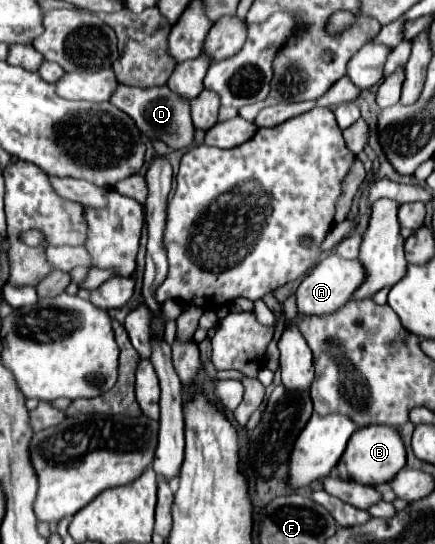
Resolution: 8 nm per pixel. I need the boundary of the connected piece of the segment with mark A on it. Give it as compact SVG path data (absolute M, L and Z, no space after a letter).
M335 253L325 255L309 273L307 277L301 281L301 285L295 291L295 301L297 301L297 317L301 319L305 317L313 317L313 315L331 315L337 309L341 309L347 301L349 295L357 289L357 283L361 283L363 275L361 275L361 263L357 263L357 259L347 261L337 257Z

